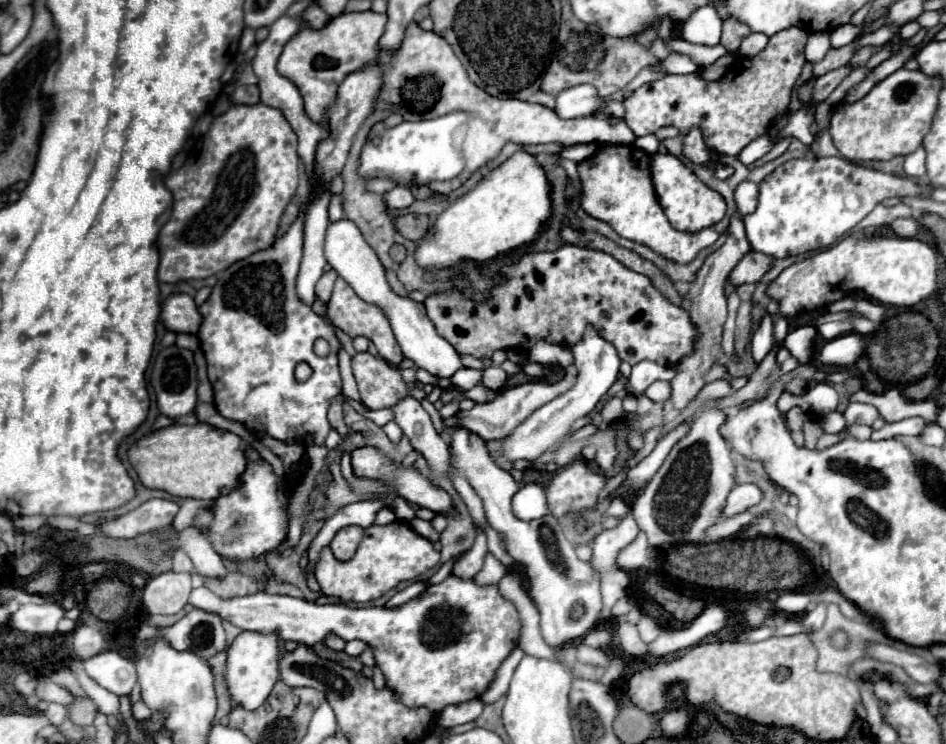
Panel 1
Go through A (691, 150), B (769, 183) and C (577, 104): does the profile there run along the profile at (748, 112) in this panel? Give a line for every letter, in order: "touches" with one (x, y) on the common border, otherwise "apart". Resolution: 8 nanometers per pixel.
A: touches (703, 139)
B: apart
C: touches (625, 110)

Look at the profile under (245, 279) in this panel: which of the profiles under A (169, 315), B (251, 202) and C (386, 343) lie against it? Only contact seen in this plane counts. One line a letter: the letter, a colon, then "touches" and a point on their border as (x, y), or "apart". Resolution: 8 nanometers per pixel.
A: touches (200, 320)
B: touches (247, 256)
C: touches (329, 323)

